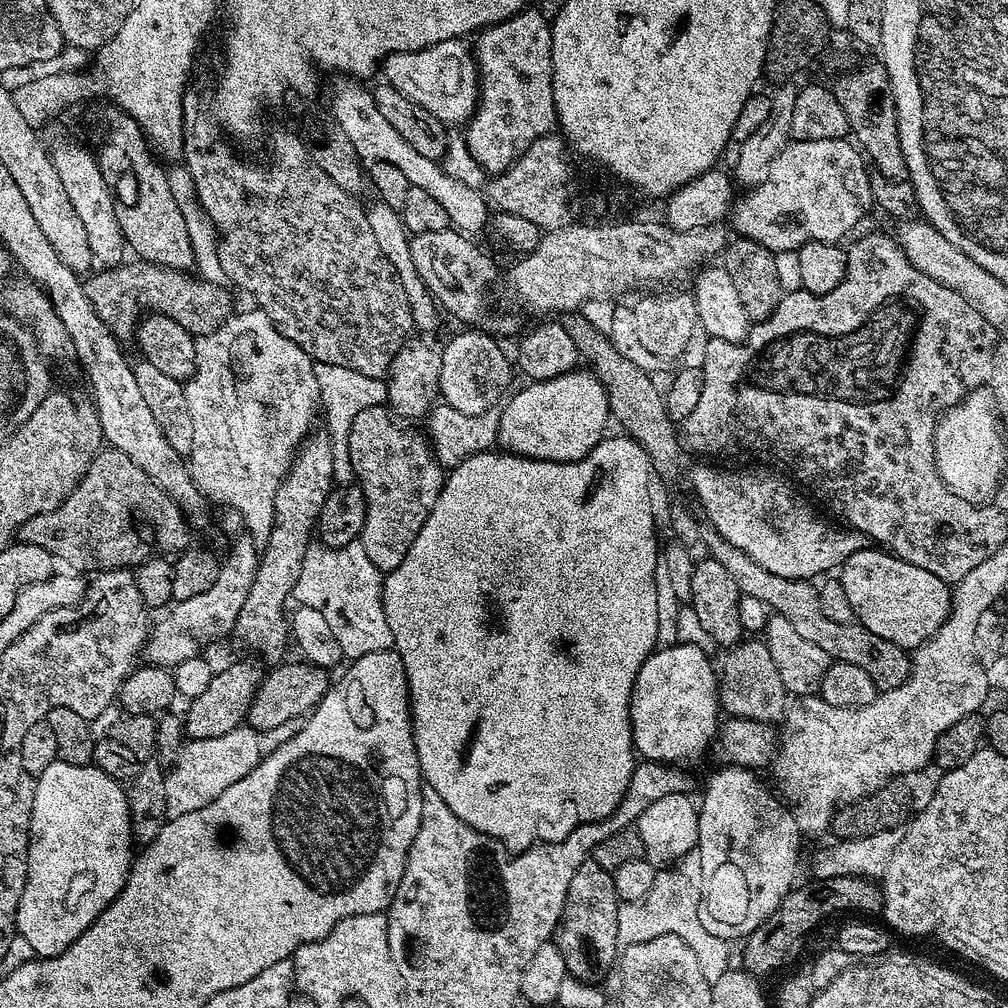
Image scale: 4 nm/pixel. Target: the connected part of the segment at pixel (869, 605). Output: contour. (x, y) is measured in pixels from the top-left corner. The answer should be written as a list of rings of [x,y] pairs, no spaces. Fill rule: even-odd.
[[[872,548],[856,552],[839,569],[840,584],[844,587],[844,596],[852,607],[855,619],[870,634],[878,634],[878,638],[886,638],[894,646],[905,650],[915,650],[928,643],[937,630],[946,622],[946,618],[952,613],[952,593],[949,581],[938,578],[929,571],[924,571],[920,566],[914,566],[910,562],[900,560],[887,550],[875,550]]]

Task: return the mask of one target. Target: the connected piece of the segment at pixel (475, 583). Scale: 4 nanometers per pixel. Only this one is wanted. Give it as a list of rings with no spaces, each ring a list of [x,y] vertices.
[[[619,434],[611,440],[605,438],[600,445],[586,458],[581,460],[530,460],[525,456],[514,456],[503,450],[476,452],[465,461],[447,473],[444,485],[440,491],[438,502],[434,502],[434,510],[430,510],[430,518],[422,526],[418,538],[414,538],[414,546],[410,546],[410,554],[402,558],[402,566],[383,577],[384,581],[384,613],[390,622],[390,630],[394,634],[394,650],[402,658],[402,666],[408,679],[408,702],[412,710],[412,733],[414,746],[418,750],[420,774],[423,783],[431,791],[442,794],[446,806],[474,830],[501,840],[509,852],[515,854],[525,852],[535,844],[553,844],[564,840],[578,827],[579,824],[595,824],[597,820],[605,820],[622,802],[626,794],[626,786],[630,786],[632,772],[638,763],[637,753],[632,742],[632,723],[630,722],[630,698],[634,690],[634,678],[638,678],[638,670],[642,670],[642,662],[657,651],[658,648],[658,594],[656,593],[656,517],[650,500],[649,483],[654,475],[652,463],[648,461],[646,450],[638,441],[627,434]]]

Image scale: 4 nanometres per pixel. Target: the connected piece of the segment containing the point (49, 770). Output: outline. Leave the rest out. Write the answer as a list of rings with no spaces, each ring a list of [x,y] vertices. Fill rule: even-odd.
[[[56,759],[53,764],[46,766],[46,770],[42,770],[40,776],[35,777],[35,782],[32,830],[28,838],[28,877],[26,886],[22,890],[22,898],[18,902],[16,930],[19,936],[26,938],[26,942],[30,942],[33,953],[37,957],[60,956],[62,950],[69,948],[95,922],[98,914],[102,914],[102,910],[106,910],[106,906],[110,906],[110,902],[114,902],[114,898],[118,898],[118,894],[124,889],[124,883],[134,859],[131,811],[128,809],[128,793],[125,785],[121,781],[115,780],[114,777],[106,775],[101,768],[92,764],[71,764]]]

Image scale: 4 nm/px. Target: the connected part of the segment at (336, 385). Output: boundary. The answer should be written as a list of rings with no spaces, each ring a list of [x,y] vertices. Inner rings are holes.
[[[316,364],[316,377],[320,391],[322,420],[325,420],[328,426],[326,435],[332,447],[332,461],[334,462],[332,478],[337,485],[348,486],[354,480],[354,466],[350,462],[350,426],[354,426],[354,418],[358,418],[360,411],[387,401],[388,386],[379,376],[358,374],[358,370],[350,370],[346,366]]]

